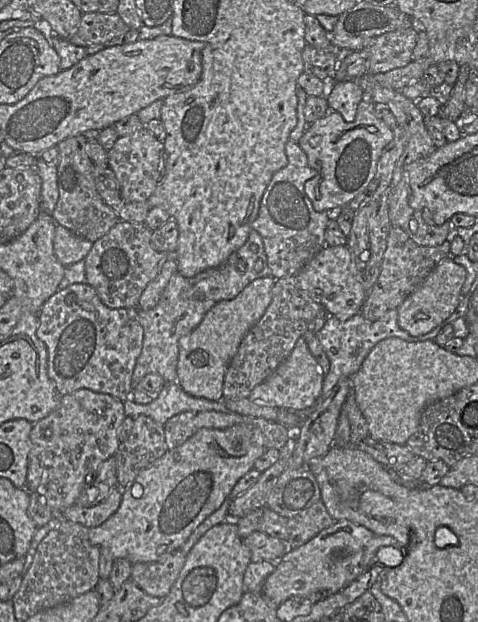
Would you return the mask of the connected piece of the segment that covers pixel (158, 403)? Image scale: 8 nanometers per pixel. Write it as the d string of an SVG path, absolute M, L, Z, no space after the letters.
M178 383L165 384L160 393L154 396L151 403L136 404L131 399L124 401L125 416L135 419L145 415L155 422L164 425L171 417L183 412L217 411L232 413L224 401L210 401L187 394Z

